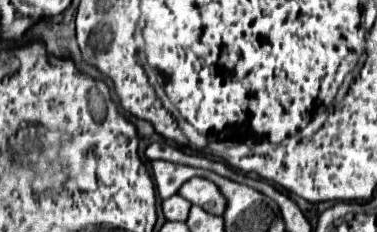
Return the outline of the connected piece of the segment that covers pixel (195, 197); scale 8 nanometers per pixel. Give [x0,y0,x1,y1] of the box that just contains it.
[178,178,224,216]

